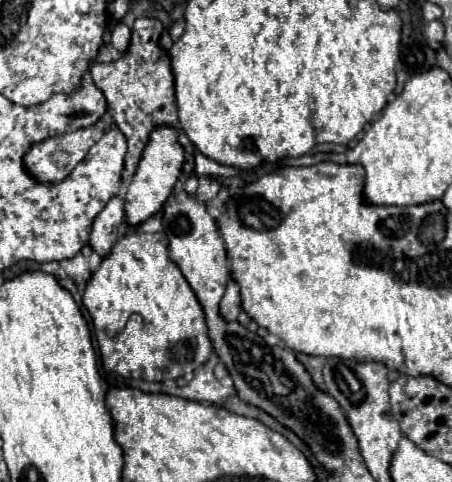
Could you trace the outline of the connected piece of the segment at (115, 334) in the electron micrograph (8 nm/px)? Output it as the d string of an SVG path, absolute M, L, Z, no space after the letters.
M134 231L118 239L112 253L102 259L102 265L88 281L82 295L82 305L94 321L94 336L104 369L124 378L142 381L178 379L204 365L212 351L204 323L204 309L182 277L180 269L170 261L166 241L156 235Z

